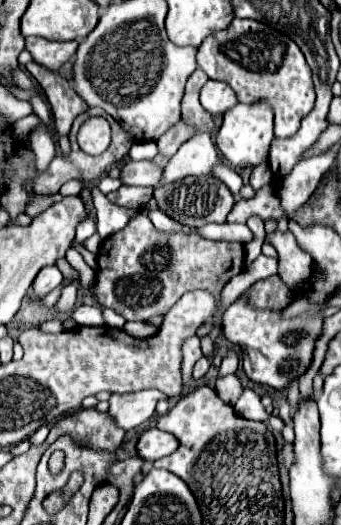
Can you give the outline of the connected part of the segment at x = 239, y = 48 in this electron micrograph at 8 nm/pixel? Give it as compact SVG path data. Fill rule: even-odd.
M233 19L227 29L209 35L199 47L197 65L209 75L209 79L229 83L241 103L269 99L275 111L275 137L279 139L291 137L299 129L301 119L313 109L315 87L301 49L293 39L261 21Z

